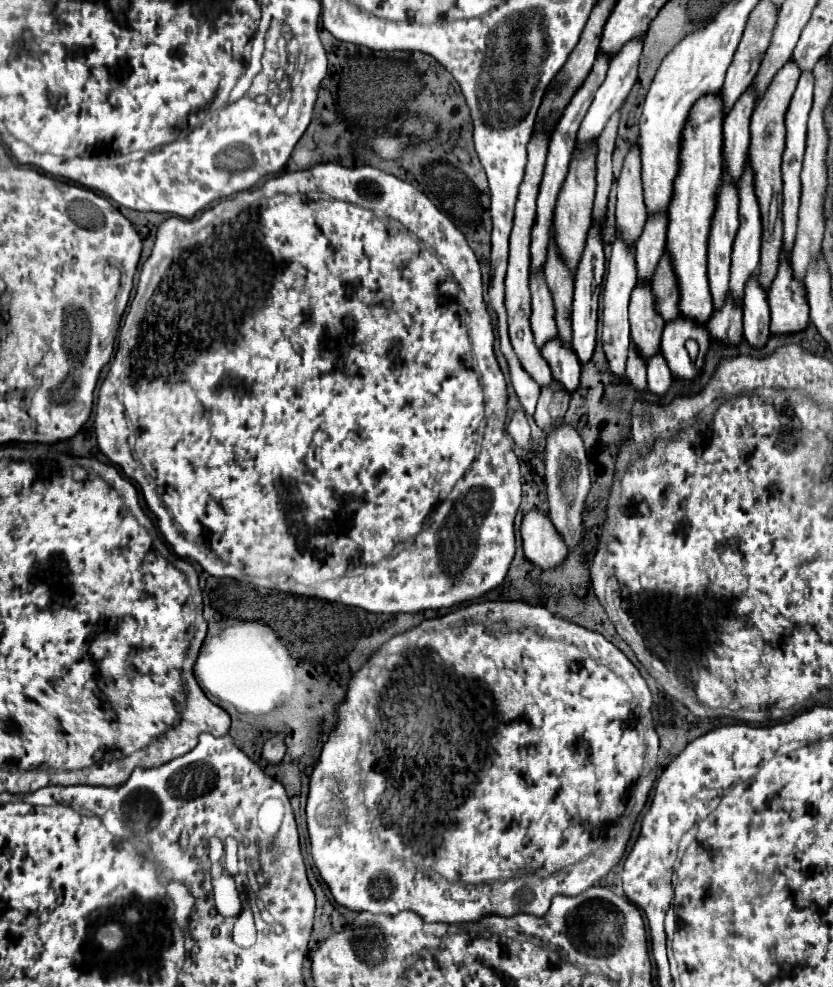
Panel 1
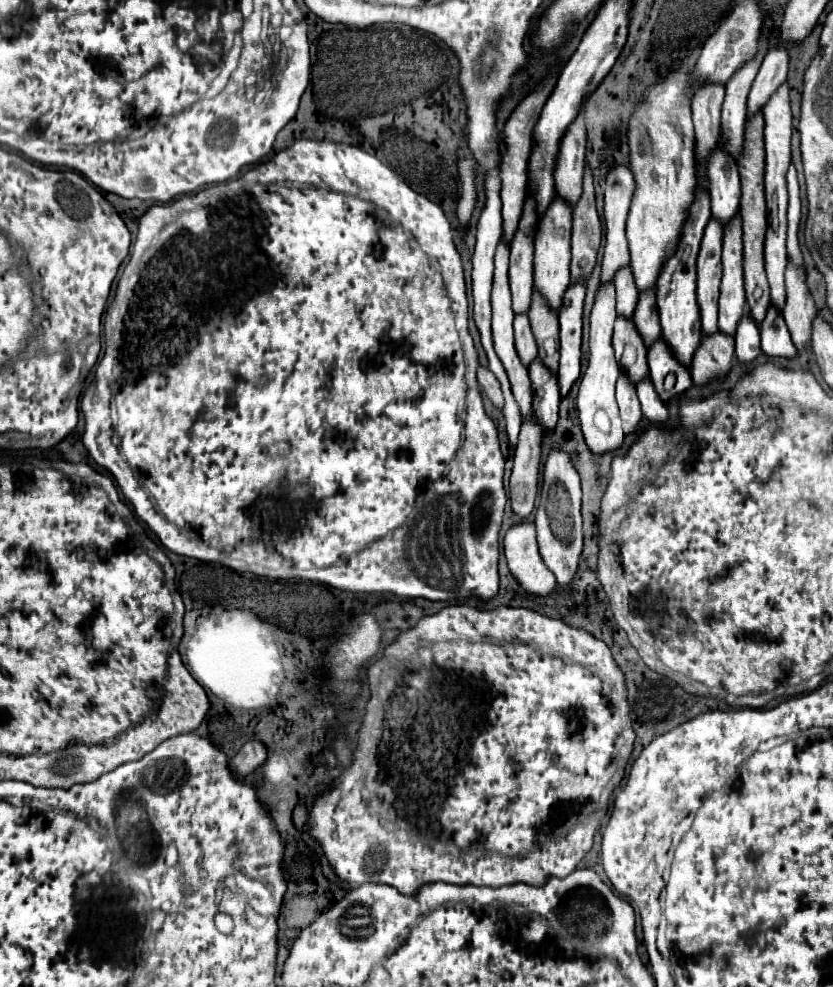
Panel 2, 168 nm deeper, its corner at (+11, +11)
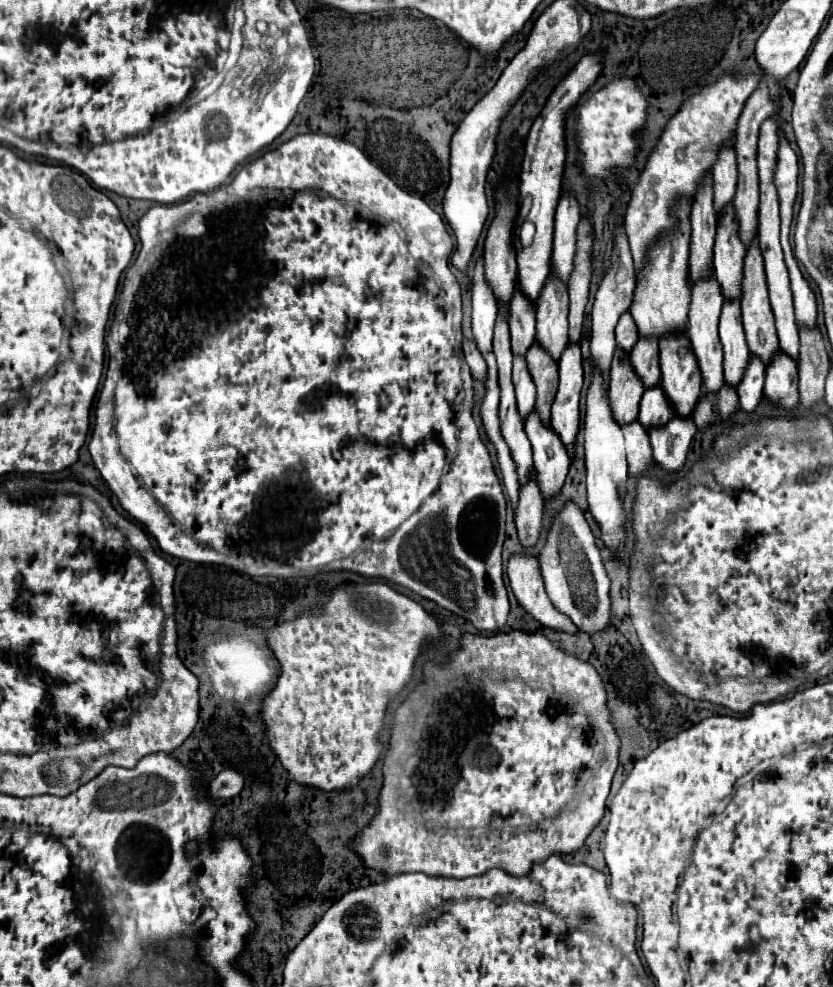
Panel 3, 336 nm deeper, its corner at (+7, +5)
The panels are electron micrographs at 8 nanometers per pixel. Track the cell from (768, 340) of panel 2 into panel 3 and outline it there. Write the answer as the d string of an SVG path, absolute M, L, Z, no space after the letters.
M779 349L773 357L771 363L765 369L765 395L791 409L799 401L799 369L795 359L791 359L783 349Z

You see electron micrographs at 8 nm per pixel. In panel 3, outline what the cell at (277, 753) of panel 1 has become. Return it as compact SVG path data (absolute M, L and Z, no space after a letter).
M225 769L221 771L209 785L211 789L211 795L217 797L217 799L229 799L229 797L235 797L241 793L245 785L245 777L243 773L235 771L235 769Z

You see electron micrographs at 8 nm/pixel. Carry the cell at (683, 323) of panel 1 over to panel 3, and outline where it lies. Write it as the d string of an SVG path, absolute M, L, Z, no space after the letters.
M661 385L649 387L641 399L639 411L639 419L641 423L645 423L645 429L649 429L649 425L665 425L673 417L675 417L673 405L669 403L669 397L661 389Z

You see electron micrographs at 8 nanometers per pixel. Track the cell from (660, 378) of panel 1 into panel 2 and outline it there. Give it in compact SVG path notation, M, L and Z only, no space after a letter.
M645 377L641 381L641 385L637 385L637 397L641 401L641 411L643 411L643 417L649 419L651 423L667 423L669 419L669 411L667 407L661 403L661 399L657 397L649 377Z

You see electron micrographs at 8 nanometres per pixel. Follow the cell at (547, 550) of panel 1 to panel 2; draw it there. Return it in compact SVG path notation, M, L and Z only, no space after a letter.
M533 523L513 525L503 539L503 553L511 575L527 593L549 597L557 591L557 581L539 555Z

